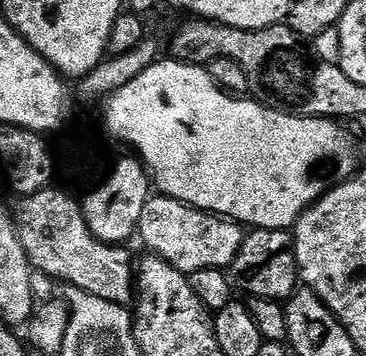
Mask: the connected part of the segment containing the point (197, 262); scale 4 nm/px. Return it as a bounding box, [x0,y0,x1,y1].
[137,194,244,274]

